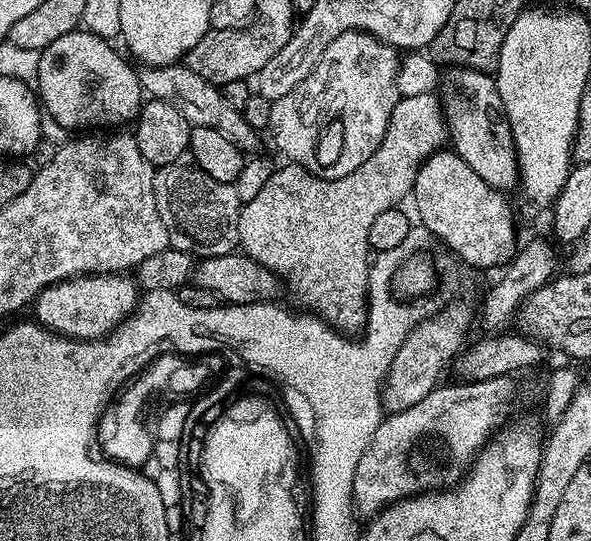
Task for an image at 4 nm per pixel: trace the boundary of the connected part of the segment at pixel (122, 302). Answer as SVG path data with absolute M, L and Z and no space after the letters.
M100 273L74 277L72 281L60 281L58 285L50 285L35 298L34 320L44 329L50 329L52 333L58 333L62 337L94 342L126 321L135 312L140 300L140 290L130 276Z

